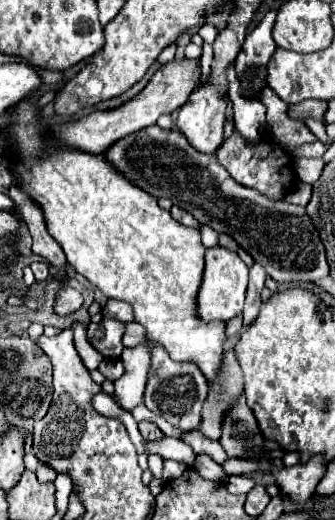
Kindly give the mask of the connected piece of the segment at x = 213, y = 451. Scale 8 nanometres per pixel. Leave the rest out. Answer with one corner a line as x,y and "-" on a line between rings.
199,430
195,432
185,432
183,436
179,436
185,444
189,444
193,450
195,450
195,454
209,454
215,462
223,462
223,460
227,460
227,454
225,454
225,450
221,448
221,444
217,444
217,440
209,440
209,438
205,438

